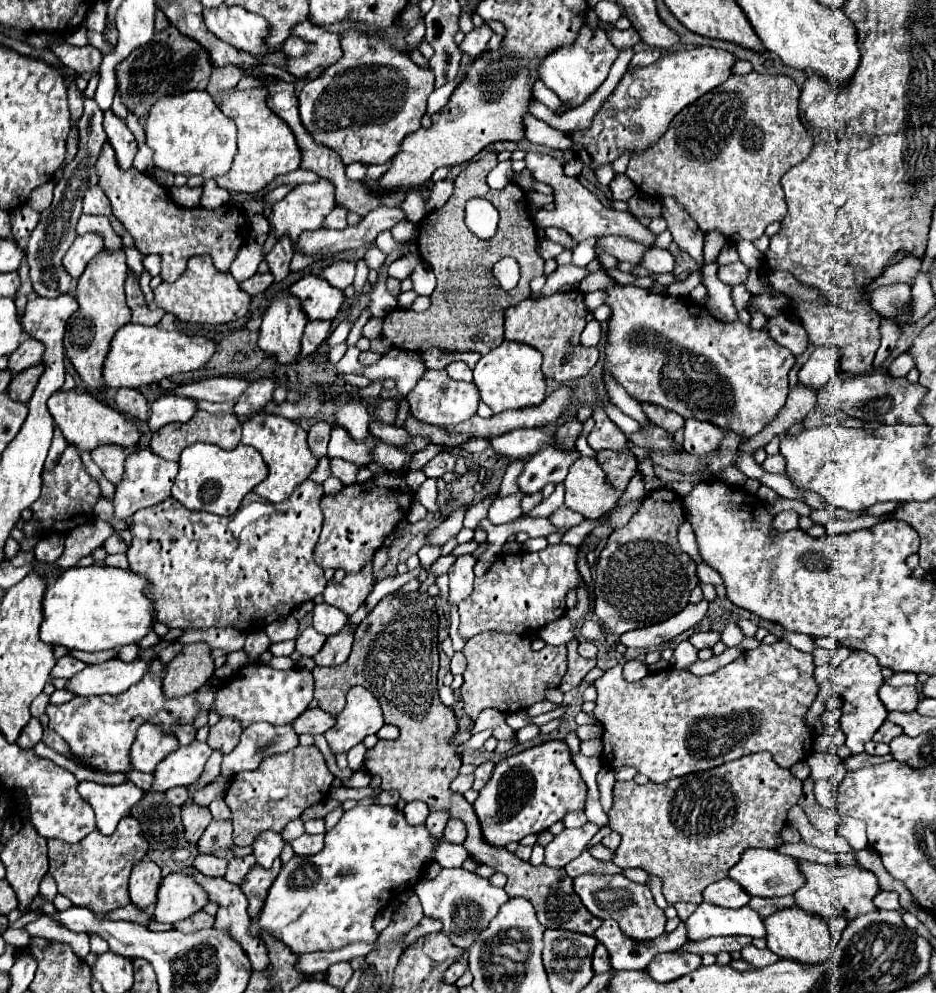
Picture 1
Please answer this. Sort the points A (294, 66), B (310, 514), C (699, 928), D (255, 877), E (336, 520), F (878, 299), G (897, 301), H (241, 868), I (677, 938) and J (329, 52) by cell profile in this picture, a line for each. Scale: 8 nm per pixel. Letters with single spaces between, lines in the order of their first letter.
A J
B
C
D
E
F G
H
I

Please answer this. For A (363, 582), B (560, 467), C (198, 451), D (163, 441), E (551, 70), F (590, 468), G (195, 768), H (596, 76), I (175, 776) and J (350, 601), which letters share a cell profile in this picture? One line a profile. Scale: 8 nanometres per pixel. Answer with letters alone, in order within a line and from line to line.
A J
B
C
D
E H
F
G I

